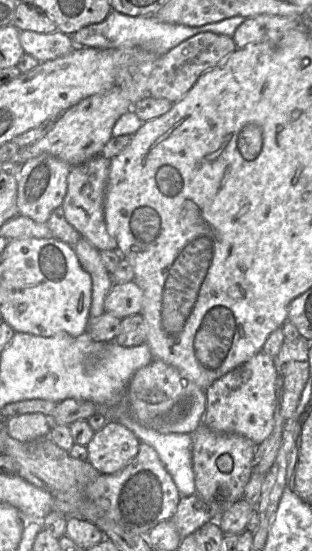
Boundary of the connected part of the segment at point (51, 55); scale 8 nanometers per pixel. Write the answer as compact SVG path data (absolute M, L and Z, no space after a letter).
M59 30L42 34L34 31L20 31L20 43L24 53L35 57L40 63L69 54L75 47L72 36Z

